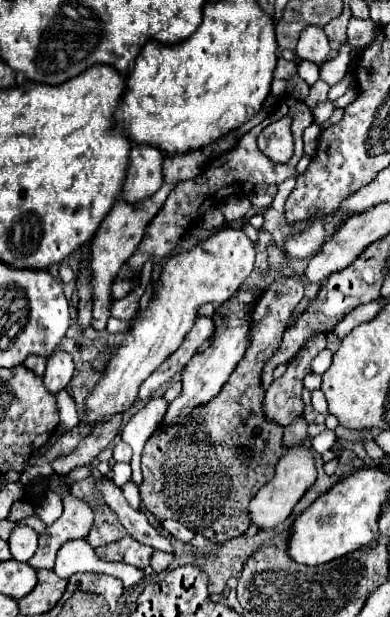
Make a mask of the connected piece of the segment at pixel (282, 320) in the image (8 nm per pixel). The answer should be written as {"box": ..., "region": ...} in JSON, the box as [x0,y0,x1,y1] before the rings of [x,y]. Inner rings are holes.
{"box":[140,274,304,544],"region":[[[298,274],[274,280],[254,308],[252,332],[250,332],[252,342],[244,358],[230,374],[228,382],[222,386],[220,394],[212,398],[208,404],[194,408],[192,414],[182,424],[172,428],[158,428],[148,440],[142,452],[144,482],[140,486],[140,496],[146,504],[146,510],[150,510],[160,522],[168,518],[178,520],[194,534],[202,534],[206,540],[220,544],[236,536],[242,536],[250,528],[252,522],[248,514],[248,504],[252,496],[256,496],[256,492],[274,476],[274,468],[280,456],[284,454],[282,428],[278,424],[266,422],[262,416],[264,388],[260,384],[260,372],[262,366],[268,362],[268,358],[272,358],[272,354],[280,346],[282,334],[288,328],[292,312],[296,304],[302,300],[302,296],[304,296],[304,282],[300,280]],[[240,448],[248,448],[252,460],[240,460]]]}

